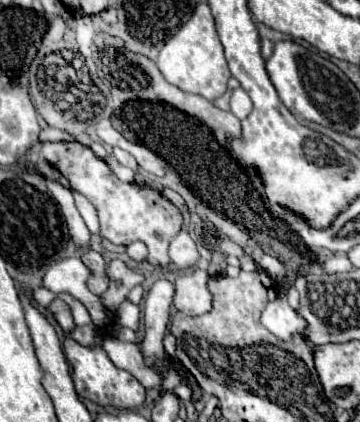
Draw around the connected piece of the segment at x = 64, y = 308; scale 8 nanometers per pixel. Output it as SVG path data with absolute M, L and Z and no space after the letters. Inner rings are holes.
M55 300L55 302L49 306L49 310L53 312L55 320L59 322L59 326L61 326L63 330L73 330L75 322L73 322L71 310L69 310L69 306L67 306L65 302L61 302L61 300Z

